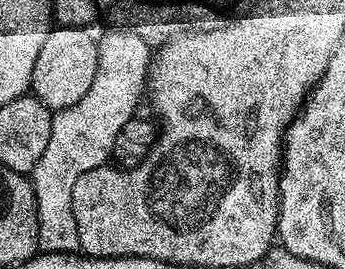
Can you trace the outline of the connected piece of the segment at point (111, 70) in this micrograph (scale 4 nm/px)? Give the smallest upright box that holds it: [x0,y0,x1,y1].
[29,27,153,253]

